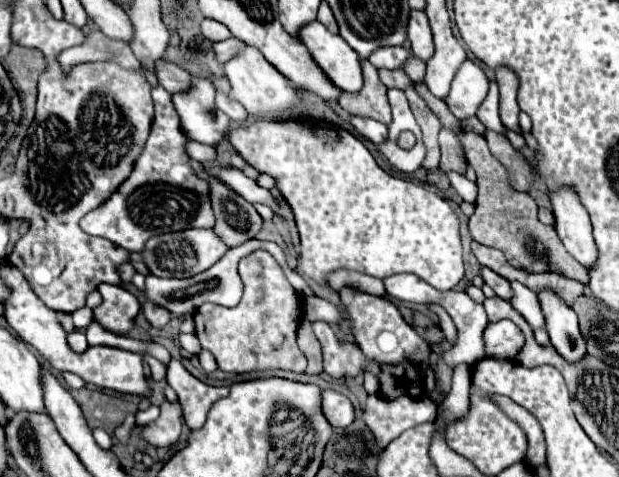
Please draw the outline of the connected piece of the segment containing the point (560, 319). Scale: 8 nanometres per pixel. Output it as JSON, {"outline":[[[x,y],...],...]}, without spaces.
{"outline":[[[549,289],[539,295],[539,301],[547,317],[547,333],[557,353],[569,363],[581,361],[587,355],[587,345],[581,335],[575,311],[567,307],[559,297],[555,297],[555,293]]]}

